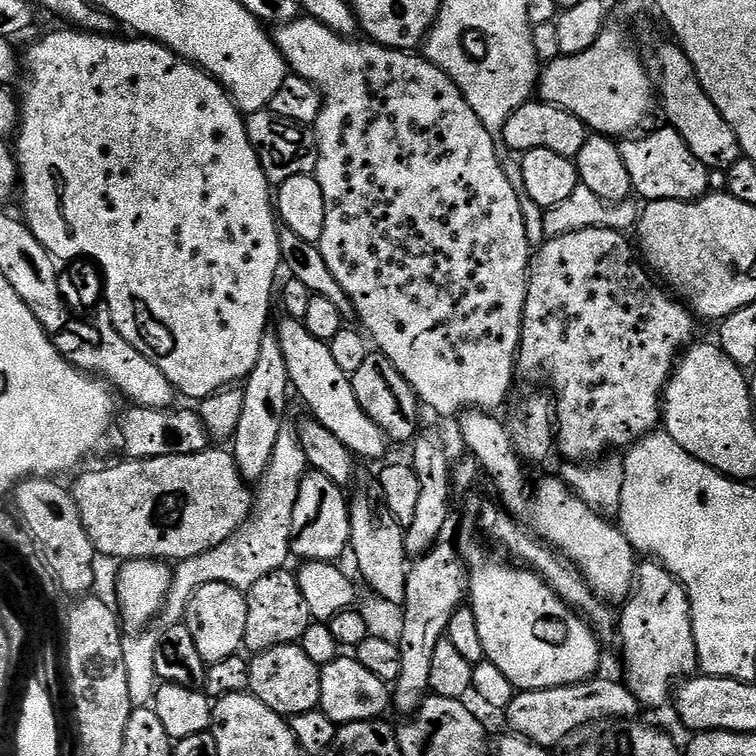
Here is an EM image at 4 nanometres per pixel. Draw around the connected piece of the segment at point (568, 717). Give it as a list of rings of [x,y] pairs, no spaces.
[[[619,679],[583,680],[581,684],[571,684],[561,688],[543,688],[542,690],[517,691],[508,704],[506,715],[513,733],[524,736],[530,742],[549,750],[555,750],[567,736],[575,734],[587,724],[596,724],[599,720],[624,722],[638,711],[638,705],[628,689]]]

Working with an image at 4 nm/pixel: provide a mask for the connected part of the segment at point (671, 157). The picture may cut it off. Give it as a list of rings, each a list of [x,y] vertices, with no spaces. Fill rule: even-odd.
[[[670,126],[663,127],[654,129],[649,136],[637,135],[620,144],[622,162],[626,162],[633,193],[644,202],[699,200],[700,197],[709,195],[709,168],[698,162],[698,158],[694,158],[694,153],[690,151],[690,146],[686,146],[682,134],[678,134]]]

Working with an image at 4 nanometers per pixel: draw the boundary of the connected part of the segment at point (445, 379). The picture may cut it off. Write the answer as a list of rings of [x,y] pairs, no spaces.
[[[306,15],[291,20],[289,24],[279,25],[275,29],[274,39],[289,69],[295,75],[309,80],[322,97],[320,113],[314,125],[318,150],[314,175],[318,186],[322,186],[322,198],[326,198],[326,230],[322,230],[318,247],[322,258],[326,258],[326,266],[330,266],[330,274],[338,278],[338,286],[346,290],[358,320],[364,323],[363,331],[378,351],[394,362],[398,374],[406,378],[425,409],[433,408],[440,416],[456,418],[469,408],[497,410],[502,407],[512,388],[512,379],[518,373],[522,318],[528,293],[530,248],[528,252],[528,224],[524,221],[524,208],[520,205],[522,196],[496,157],[493,133],[488,132],[486,126],[482,126],[478,114],[470,110],[466,98],[460,93],[460,87],[423,55],[385,48],[383,44],[375,42],[359,44],[359,39],[334,34],[334,30],[328,30],[322,26],[322,22],[311,20]]]

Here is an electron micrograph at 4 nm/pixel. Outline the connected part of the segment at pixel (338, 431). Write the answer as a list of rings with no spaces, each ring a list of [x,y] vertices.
[[[284,316],[281,321],[280,325],[275,325],[274,331],[278,346],[282,346],[282,355],[286,358],[286,370],[290,374],[295,395],[300,395],[301,402],[312,411],[309,413],[314,419],[326,426],[326,430],[330,430],[330,434],[334,434],[342,446],[349,448],[353,456],[383,461],[390,447],[389,438],[366,414],[366,410],[358,406],[351,375],[344,372],[342,366],[338,366],[331,343],[314,338],[302,320]]]

